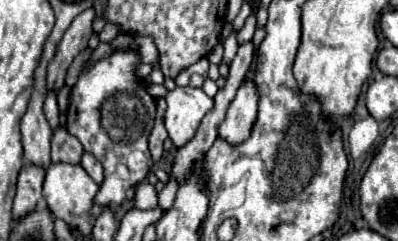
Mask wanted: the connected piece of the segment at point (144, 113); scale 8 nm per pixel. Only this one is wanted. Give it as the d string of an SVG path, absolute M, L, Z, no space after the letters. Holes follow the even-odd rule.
M114 52L108 58L96 62L88 72L82 72L70 94L66 128L82 142L84 150L94 154L104 166L102 190L98 190L94 198L94 204L98 206L112 202L120 204L126 198L126 190L142 182L152 166L148 152L148 136L154 124L156 110L148 106L156 106L156 102L138 84L134 76L134 64L140 64L138 52ZM100 112L102 112L102 124L100 124ZM106 144L112 144L112 150L106 150ZM132 154L142 154L144 160L132 162Z

